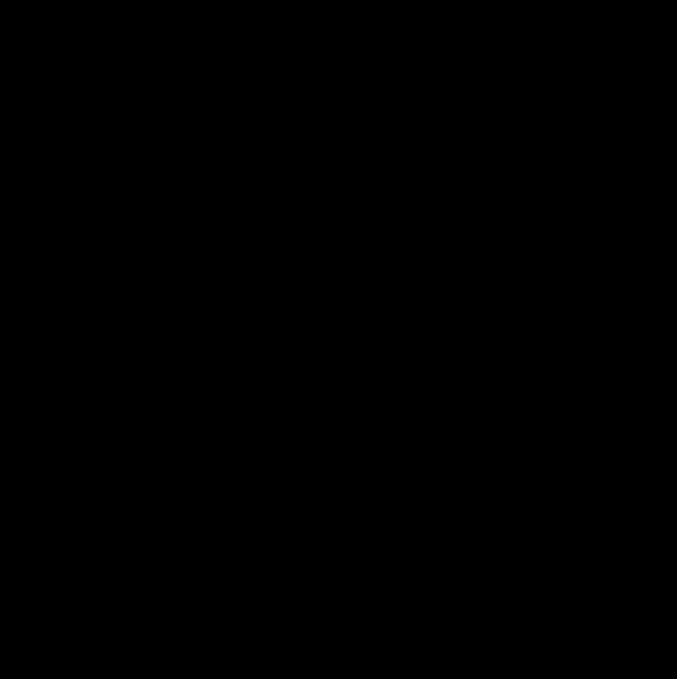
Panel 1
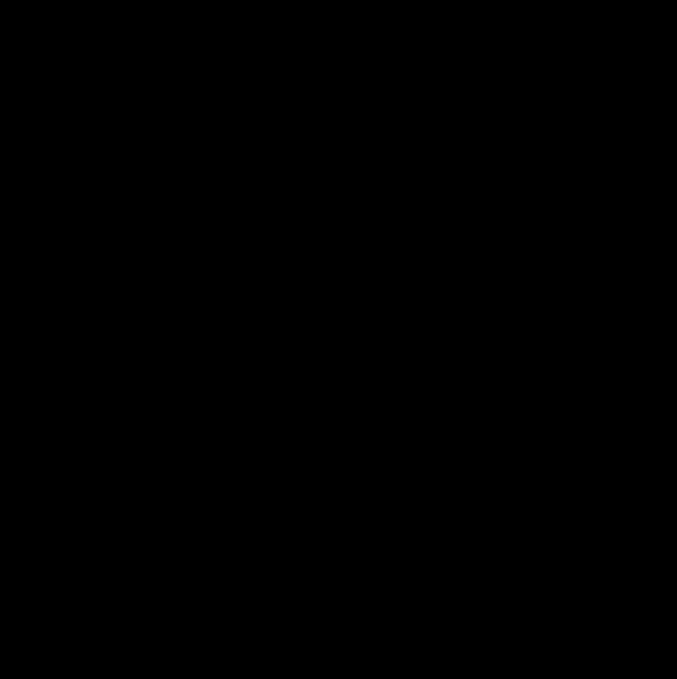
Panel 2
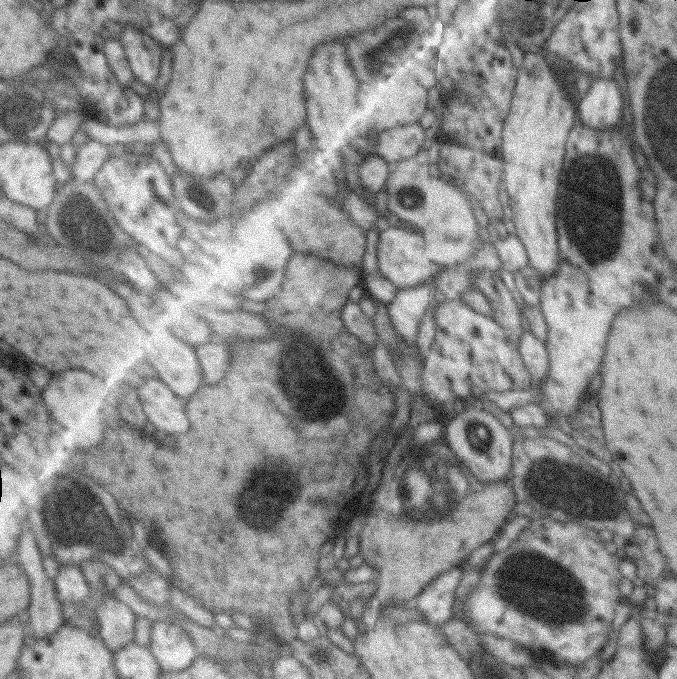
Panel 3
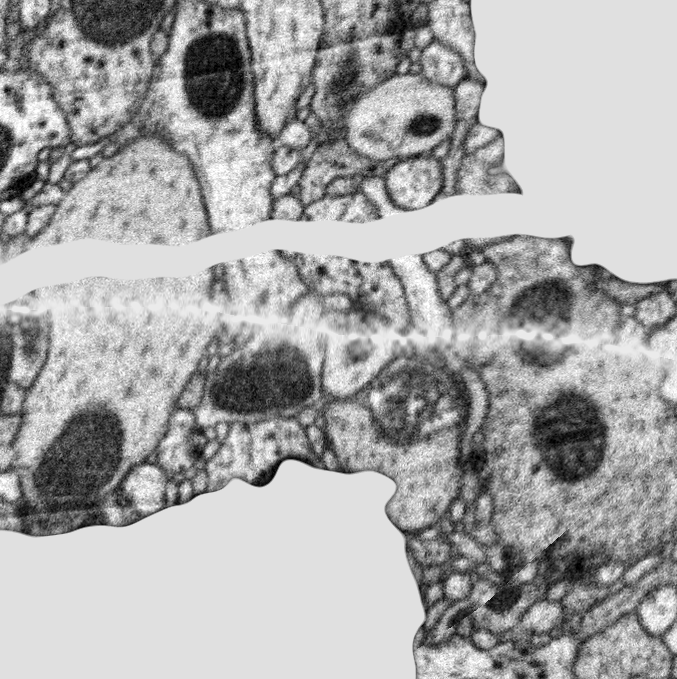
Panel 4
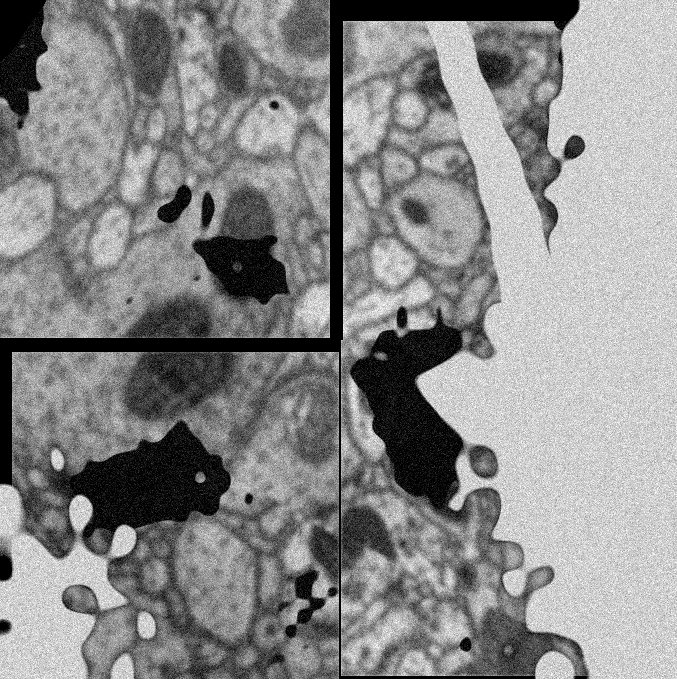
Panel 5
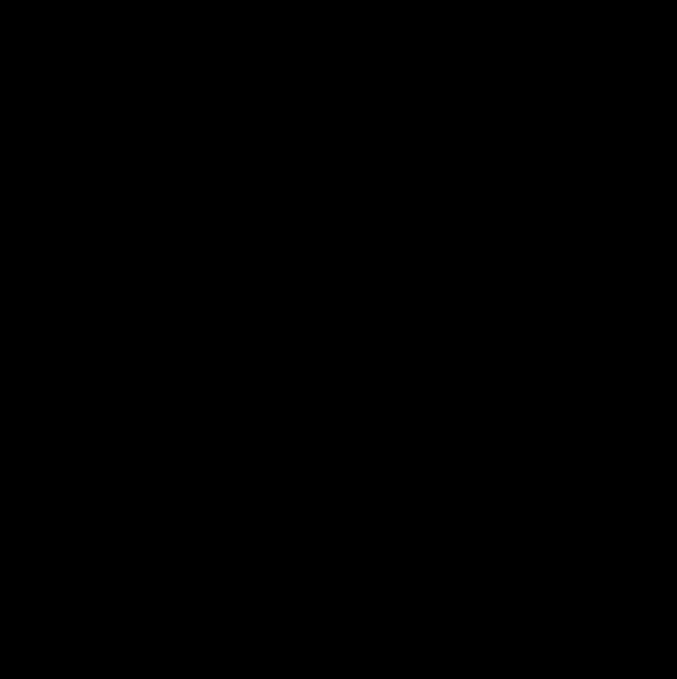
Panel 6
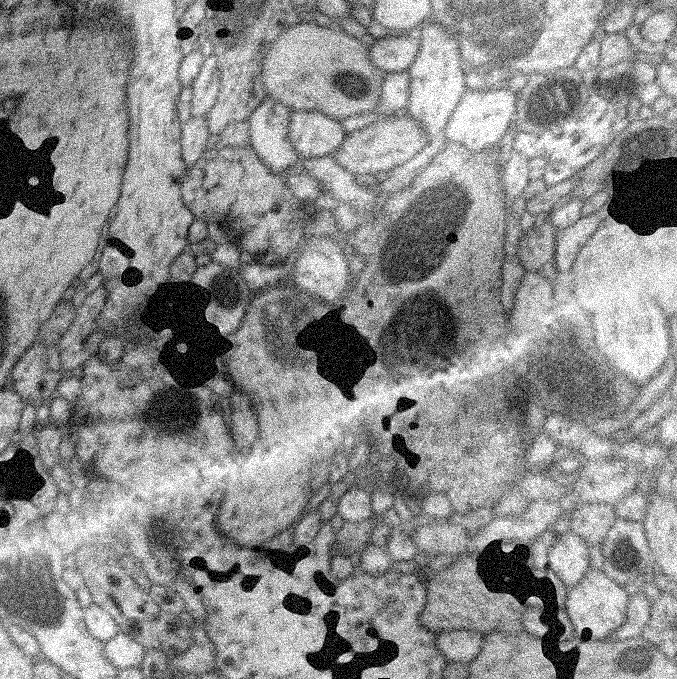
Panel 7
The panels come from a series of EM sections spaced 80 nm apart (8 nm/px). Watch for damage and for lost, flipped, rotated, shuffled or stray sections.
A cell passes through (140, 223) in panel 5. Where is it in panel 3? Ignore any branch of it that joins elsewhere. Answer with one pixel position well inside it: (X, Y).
(213, 358)

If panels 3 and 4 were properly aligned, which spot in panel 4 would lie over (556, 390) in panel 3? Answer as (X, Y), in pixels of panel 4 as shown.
(263, 271)

